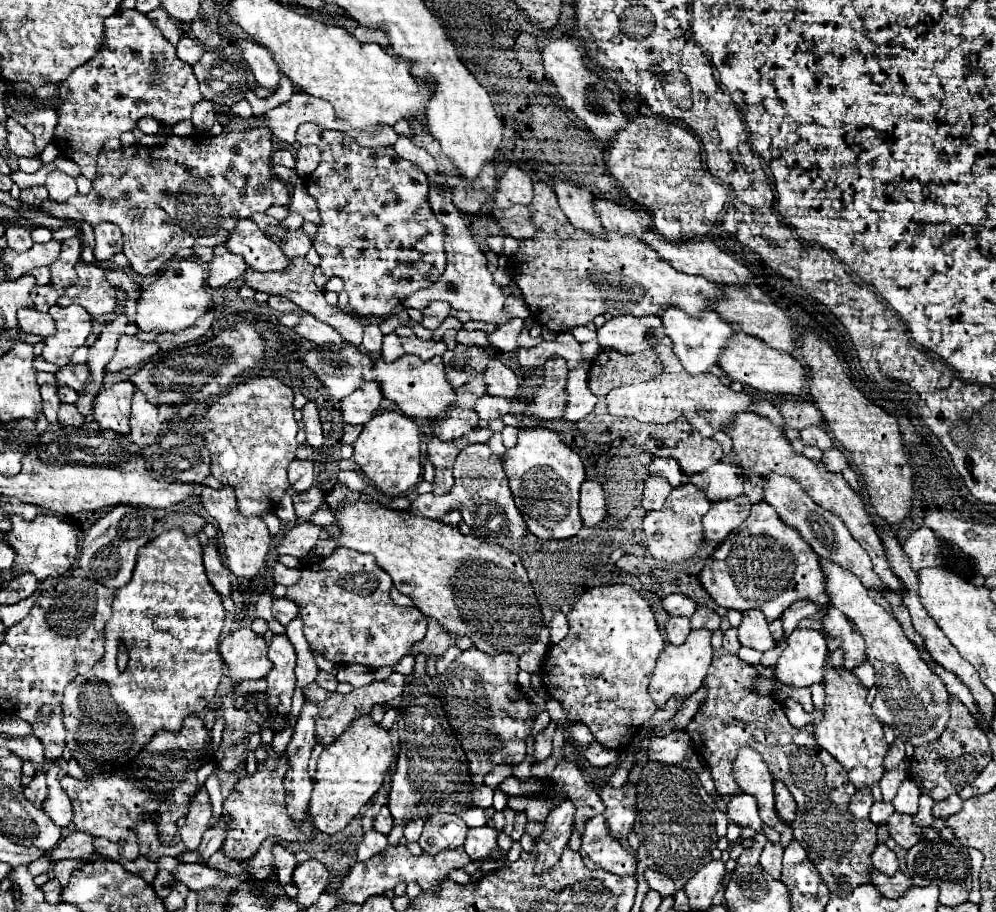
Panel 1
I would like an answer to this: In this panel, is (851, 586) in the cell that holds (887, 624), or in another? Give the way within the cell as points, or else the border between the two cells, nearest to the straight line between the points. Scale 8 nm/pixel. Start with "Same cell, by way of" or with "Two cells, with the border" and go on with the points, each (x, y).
Same cell, by way of (868, 605)

